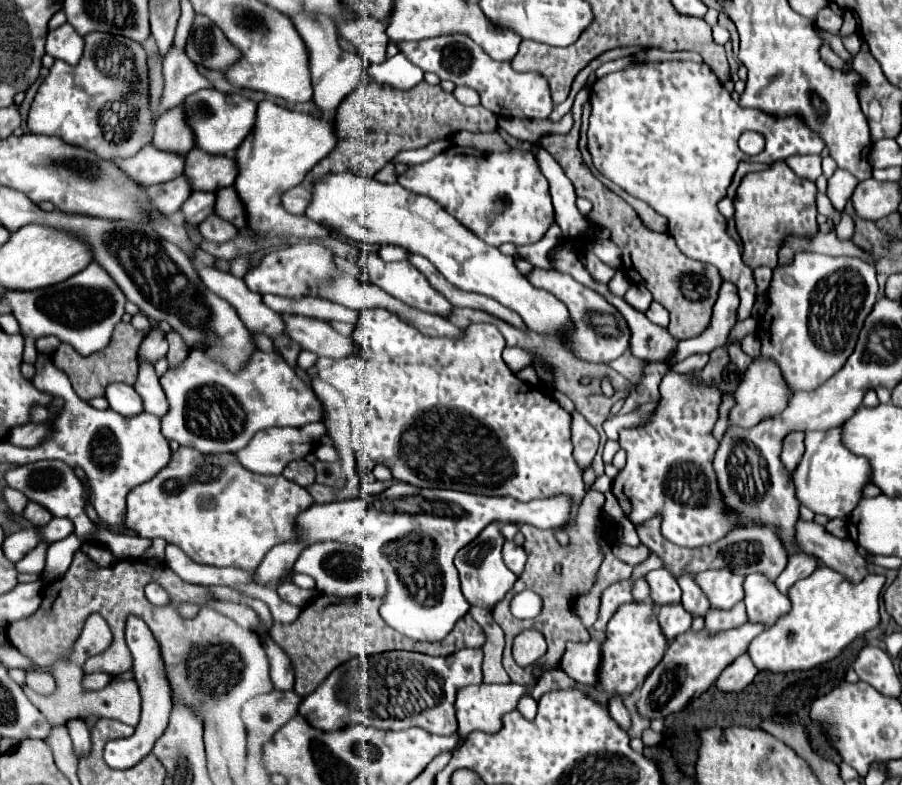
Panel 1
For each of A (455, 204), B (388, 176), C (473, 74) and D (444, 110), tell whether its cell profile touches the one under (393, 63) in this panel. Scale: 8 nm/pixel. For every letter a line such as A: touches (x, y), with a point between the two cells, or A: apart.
A: apart
B: apart
C: touches (411, 61)
D: touches (393, 85)

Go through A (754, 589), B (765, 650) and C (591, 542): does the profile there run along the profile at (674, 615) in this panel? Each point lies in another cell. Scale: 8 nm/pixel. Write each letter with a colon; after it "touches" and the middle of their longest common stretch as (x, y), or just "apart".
A: apart
B: apart
C: apart

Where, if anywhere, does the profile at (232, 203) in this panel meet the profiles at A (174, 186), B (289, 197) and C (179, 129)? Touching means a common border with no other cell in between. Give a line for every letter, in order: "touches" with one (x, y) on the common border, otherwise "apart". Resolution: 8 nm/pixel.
A: apart
B: apart
C: apart

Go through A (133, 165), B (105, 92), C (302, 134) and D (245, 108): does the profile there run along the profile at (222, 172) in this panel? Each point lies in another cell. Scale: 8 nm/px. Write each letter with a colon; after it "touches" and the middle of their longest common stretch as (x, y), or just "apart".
A: touches (184, 164)
B: apart
C: touches (238, 170)
D: touches (212, 153)

